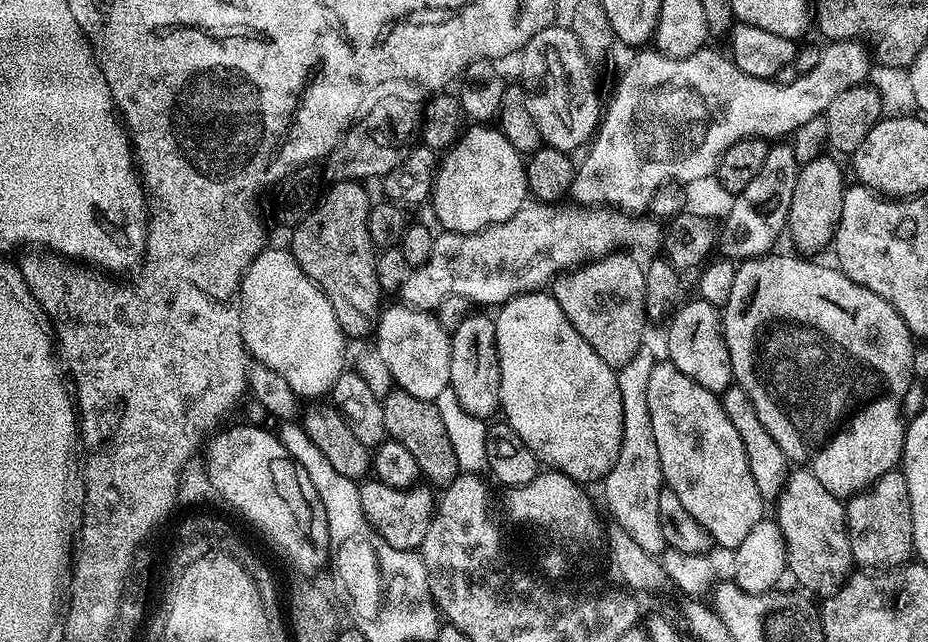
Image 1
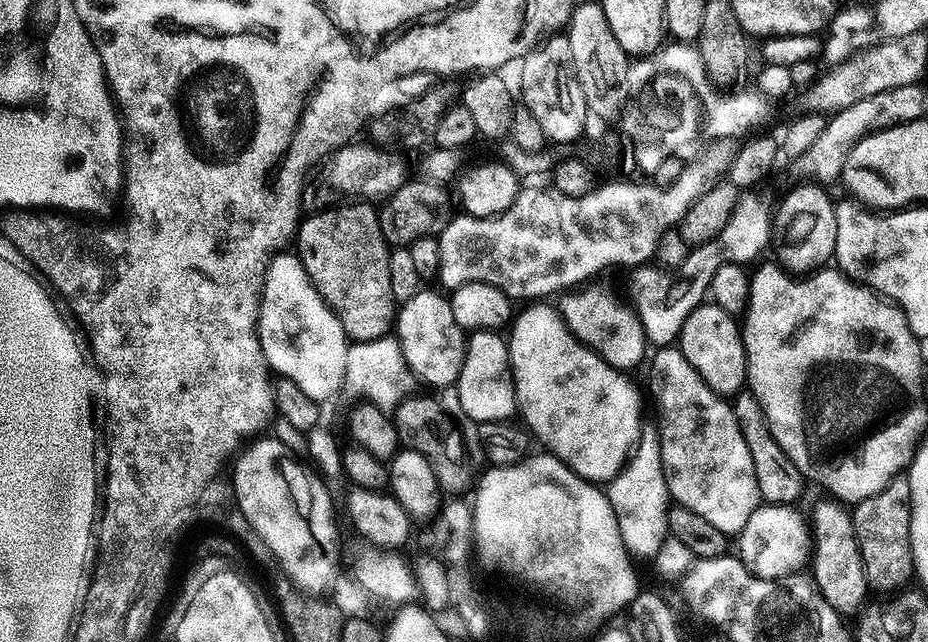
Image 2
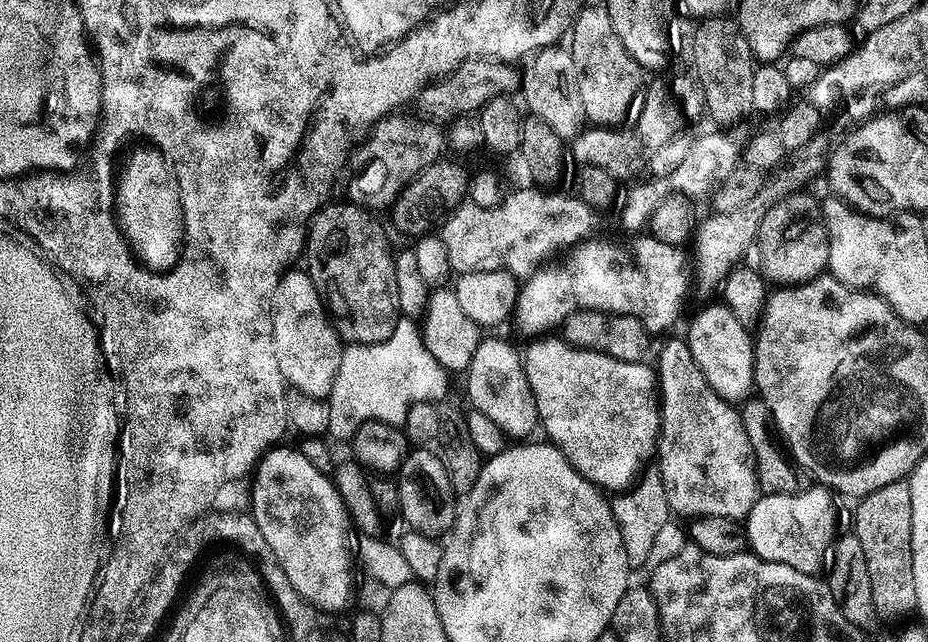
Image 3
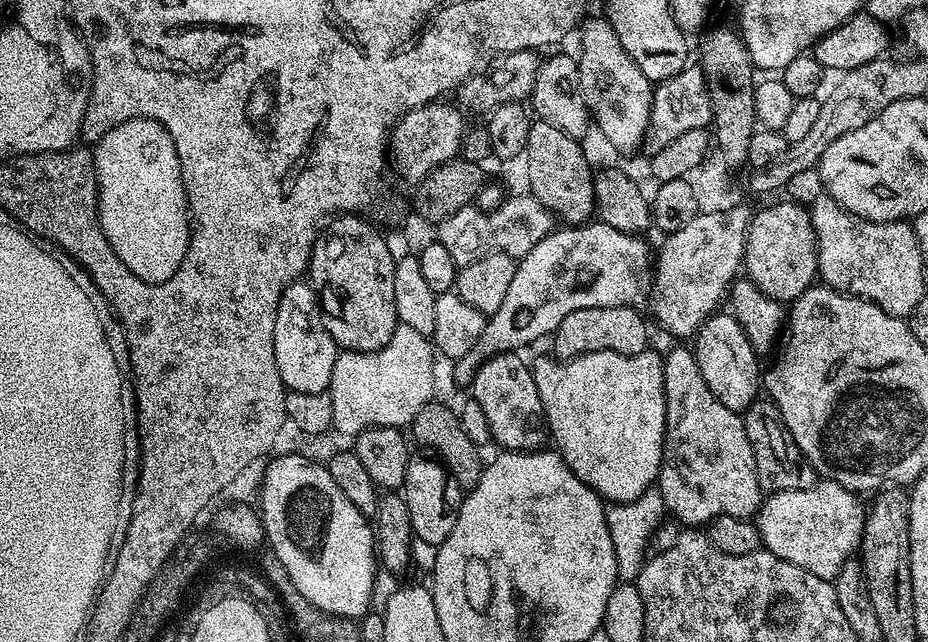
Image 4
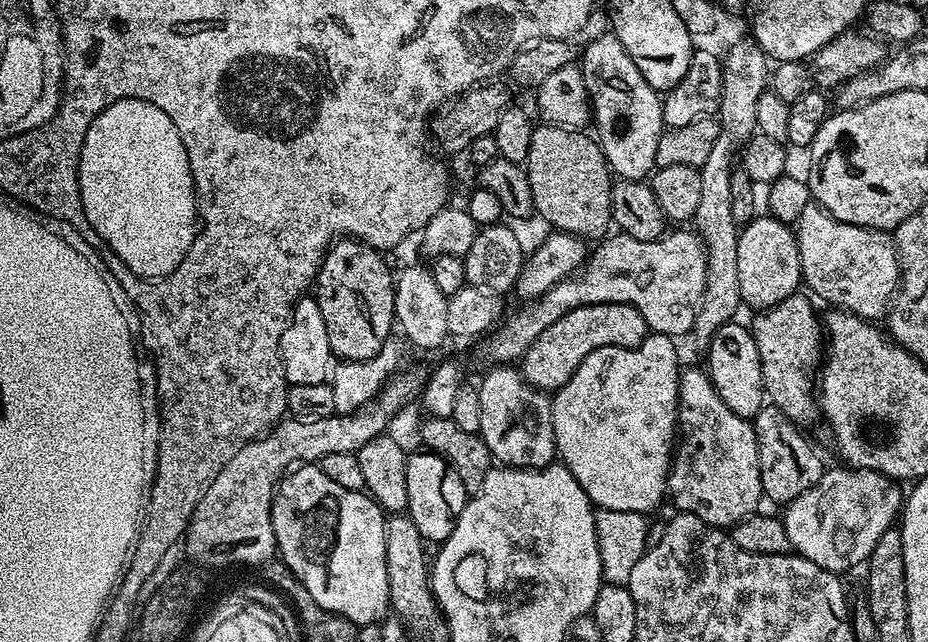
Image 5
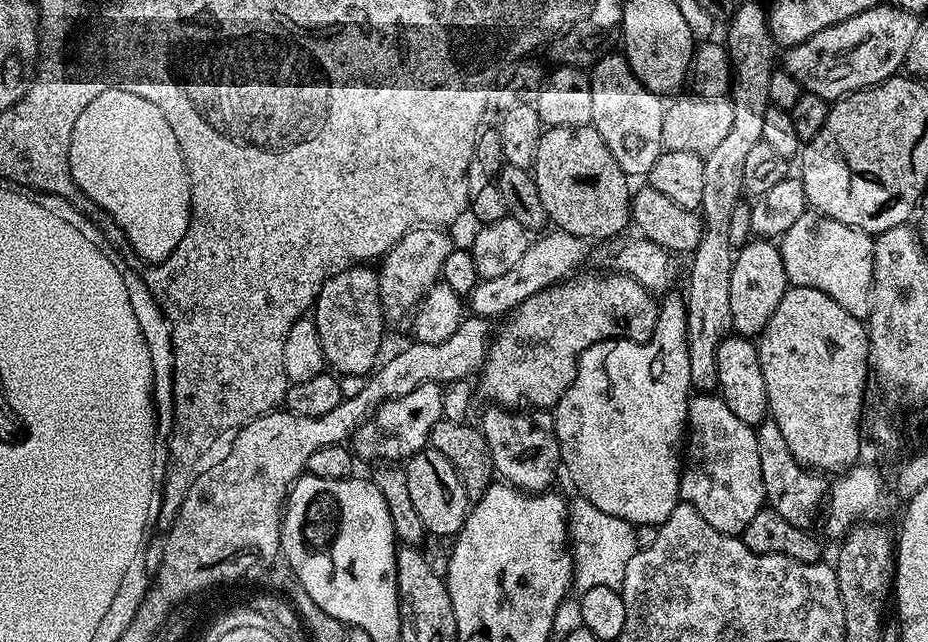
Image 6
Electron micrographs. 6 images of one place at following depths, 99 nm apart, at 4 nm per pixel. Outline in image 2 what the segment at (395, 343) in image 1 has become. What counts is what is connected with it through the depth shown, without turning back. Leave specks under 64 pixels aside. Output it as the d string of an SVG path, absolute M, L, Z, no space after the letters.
M416 292L399 305L394 319L394 339L400 345L404 362L417 381L429 384L435 390L455 385L460 377L466 343L465 329L454 322L452 305L436 292Z

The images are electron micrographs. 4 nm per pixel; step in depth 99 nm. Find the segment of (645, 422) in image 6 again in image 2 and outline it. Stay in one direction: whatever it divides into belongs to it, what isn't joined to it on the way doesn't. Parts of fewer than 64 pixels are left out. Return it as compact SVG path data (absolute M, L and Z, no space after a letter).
M532 302L515 313L514 319L511 321L510 329L512 333L507 333L506 343L508 346L508 366L512 370L512 386L516 395L516 411L519 419L522 421L523 427L541 444L541 449L547 450L551 455L557 456L564 465L567 466L574 474L578 474L583 480L589 481L597 486L607 485L608 481L613 480L624 468L624 464L628 461L628 455L632 453L632 447L636 445L636 439L640 436L640 426L642 417L640 417L640 396L634 392L634 388L630 381L627 380L625 373L621 369L610 366L599 356L594 350L587 348L584 343L573 334L566 326L566 322L560 317L559 311L555 307L552 308L548 302Z

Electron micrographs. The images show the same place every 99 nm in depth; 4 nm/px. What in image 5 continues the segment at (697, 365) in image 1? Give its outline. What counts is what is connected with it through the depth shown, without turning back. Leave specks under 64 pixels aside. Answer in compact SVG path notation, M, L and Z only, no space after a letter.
M733 322L724 324L716 331L714 338L706 345L708 364L706 371L712 380L714 390L718 390L718 398L738 414L738 418L753 421L758 410L766 403L764 379L762 378L762 358L758 358L758 348L752 337L752 329L747 323Z

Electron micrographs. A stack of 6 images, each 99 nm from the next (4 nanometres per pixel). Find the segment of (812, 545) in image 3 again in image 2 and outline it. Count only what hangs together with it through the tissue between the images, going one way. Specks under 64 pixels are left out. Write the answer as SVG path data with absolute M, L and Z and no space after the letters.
M761 503L750 522L738 534L740 552L738 559L747 566L753 576L762 580L781 580L787 576L795 576L800 568L810 560L810 532L806 520L796 513L795 507L786 504Z

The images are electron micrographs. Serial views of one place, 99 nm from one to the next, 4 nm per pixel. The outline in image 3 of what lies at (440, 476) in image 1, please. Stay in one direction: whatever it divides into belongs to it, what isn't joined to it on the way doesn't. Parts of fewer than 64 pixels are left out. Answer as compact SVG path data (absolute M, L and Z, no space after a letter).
M423 401L415 404L406 414L405 422L402 425L405 436L408 437L409 445L412 448L430 450L450 478L450 486L458 494L467 494L478 482L478 474L482 457L480 451L474 446L474 442L468 433L468 425L465 417L460 416L456 408L451 408L448 402L436 403L434 401Z

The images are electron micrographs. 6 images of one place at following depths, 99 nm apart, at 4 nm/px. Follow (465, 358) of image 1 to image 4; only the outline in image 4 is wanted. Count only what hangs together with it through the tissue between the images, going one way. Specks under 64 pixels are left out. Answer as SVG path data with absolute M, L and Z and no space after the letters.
M515 351L490 357L470 385L470 396L482 406L486 422L490 422L492 439L501 449L510 452L530 452L541 447L546 440L546 421L538 386L534 386L531 367Z

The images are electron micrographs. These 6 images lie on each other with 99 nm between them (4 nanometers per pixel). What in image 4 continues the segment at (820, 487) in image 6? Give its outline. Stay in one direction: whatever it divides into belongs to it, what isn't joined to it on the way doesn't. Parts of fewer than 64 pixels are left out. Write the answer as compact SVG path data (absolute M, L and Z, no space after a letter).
M756 399L742 415L746 426L746 438L750 438L750 446L754 450L754 466L758 474L758 486L761 493L806 490L817 484L816 471L810 466L802 450L798 450L790 430L786 430L780 412L771 399Z

